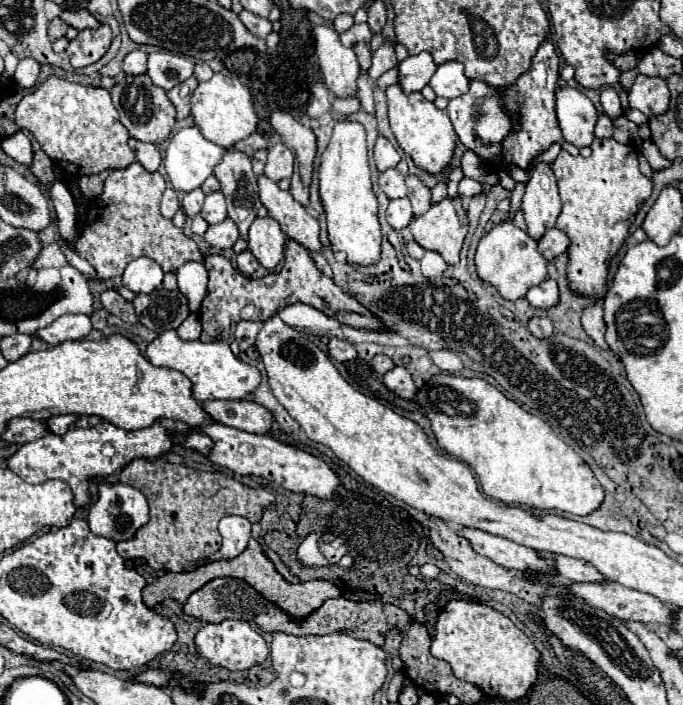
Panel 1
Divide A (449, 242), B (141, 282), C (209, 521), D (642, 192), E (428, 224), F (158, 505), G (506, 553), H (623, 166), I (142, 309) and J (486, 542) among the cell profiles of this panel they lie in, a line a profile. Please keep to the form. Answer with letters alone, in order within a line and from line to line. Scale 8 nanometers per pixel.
A E
B
C F
D H
G J
I

